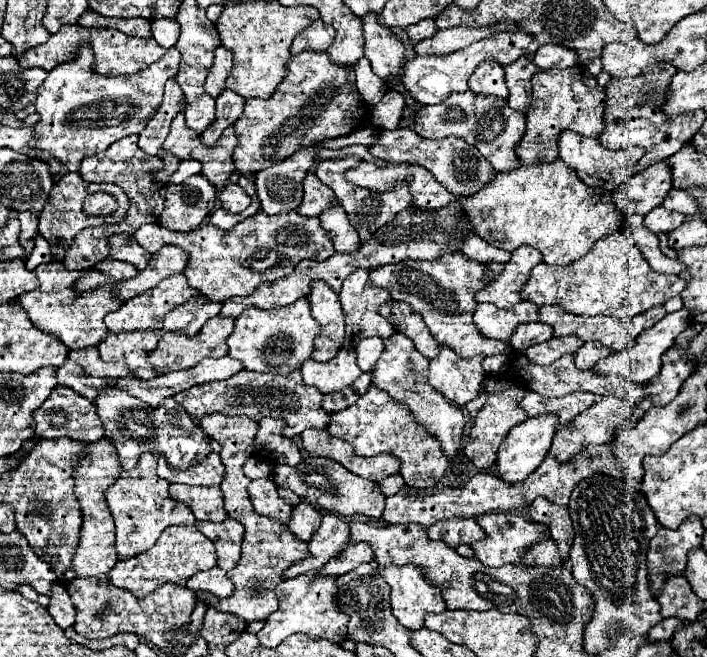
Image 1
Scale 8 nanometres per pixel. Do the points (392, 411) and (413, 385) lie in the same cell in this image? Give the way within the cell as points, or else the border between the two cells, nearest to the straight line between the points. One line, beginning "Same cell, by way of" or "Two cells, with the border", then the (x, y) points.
Two cells, with the border (373, 385), (387, 392), (396, 402), (404, 404), (410, 411), (410, 414), (416, 419), (416, 422), (421, 424), (426, 429), (426, 432), (438, 442)

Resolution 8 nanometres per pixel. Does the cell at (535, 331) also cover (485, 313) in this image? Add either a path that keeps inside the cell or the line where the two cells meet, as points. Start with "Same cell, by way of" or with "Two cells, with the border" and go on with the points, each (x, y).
Two cells, with the border (509, 343), (510, 338), (512, 338), (514, 332), (516, 331), (516, 328), (520, 324), (537, 322), (538, 320)

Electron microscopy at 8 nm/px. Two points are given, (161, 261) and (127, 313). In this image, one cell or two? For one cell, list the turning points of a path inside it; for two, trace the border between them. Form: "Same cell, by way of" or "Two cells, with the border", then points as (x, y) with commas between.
Two cells, with the border (121, 303), (126, 303), (130, 298), (155, 288), (162, 280), (165, 280), (172, 274), (184, 273)

